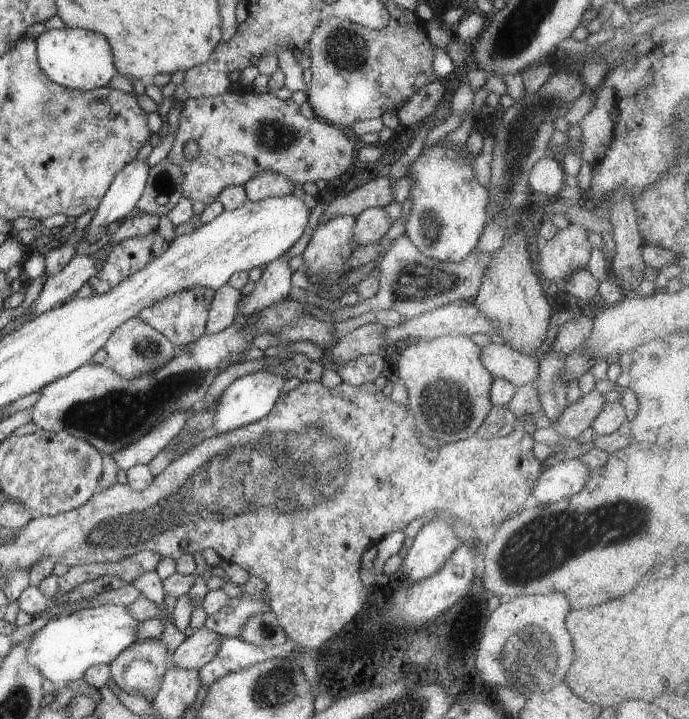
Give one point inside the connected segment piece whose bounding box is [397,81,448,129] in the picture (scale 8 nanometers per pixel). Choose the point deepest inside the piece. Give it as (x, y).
(424, 103)

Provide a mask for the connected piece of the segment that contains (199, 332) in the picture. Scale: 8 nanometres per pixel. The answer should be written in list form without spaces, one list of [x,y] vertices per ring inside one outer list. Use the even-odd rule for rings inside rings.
[[[196,287],[170,295],[154,306],[140,311],[136,317],[147,322],[154,330],[161,332],[175,347],[183,347],[198,340],[206,332],[207,314],[215,290]]]

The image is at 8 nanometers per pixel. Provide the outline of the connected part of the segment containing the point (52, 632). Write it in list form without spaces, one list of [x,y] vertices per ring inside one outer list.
[[[116,604],[81,609],[69,616],[52,618],[34,634],[27,652],[27,663],[36,667],[45,679],[51,680],[60,689],[70,680],[83,680],[86,670],[94,665],[109,665],[124,649],[136,643],[138,624],[140,621],[130,614],[127,606]]]

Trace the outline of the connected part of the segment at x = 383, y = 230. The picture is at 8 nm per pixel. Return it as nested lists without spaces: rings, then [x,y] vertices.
[[[369,208],[355,217],[353,239],[358,247],[378,243],[391,227],[383,208]]]

